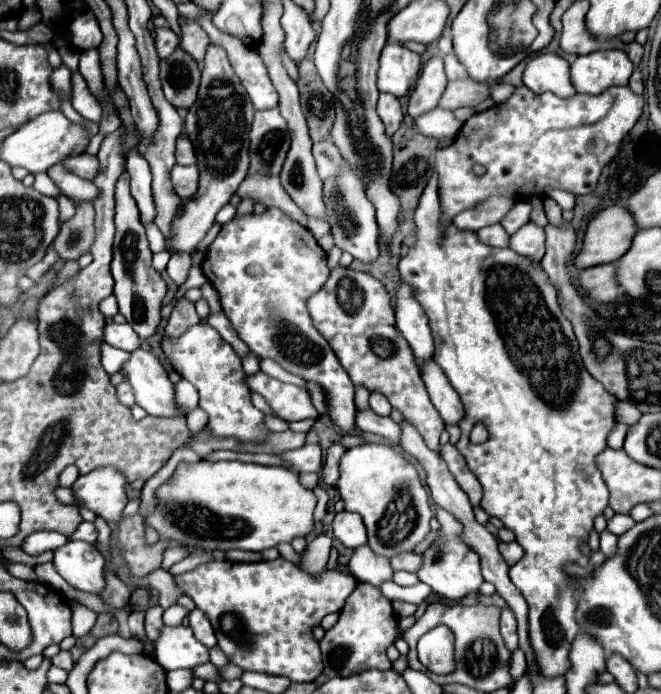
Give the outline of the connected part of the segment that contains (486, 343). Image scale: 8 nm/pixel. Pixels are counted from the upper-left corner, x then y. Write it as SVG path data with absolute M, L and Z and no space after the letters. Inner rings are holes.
M434 172L432 178L428 180L418 208L414 212L414 224L416 224L416 244L408 250L408 254L404 258L400 258L398 264L398 272L400 278L406 286L412 288L414 298L418 300L418 304L424 308L428 320L430 320L430 328L432 328L432 336L434 336L434 344L436 344L436 352L434 352L434 362L442 368L442 372L446 374L446 378L450 380L452 388L458 392L464 410L466 410L466 418L460 422L460 442L456 444L456 448L460 450L460 454L466 458L470 472L478 478L478 482L482 484L484 496L480 506L490 512L490 516L496 516L504 522L506 528L510 528L516 534L516 542L524 548L524 558L510 566L510 580L514 582L514 586L522 592L524 600L528 602L528 636L530 636L530 644L532 644L532 652L534 652L534 662L538 668L538 674L546 676L546 678L556 678L562 676L568 670L568 652L570 652L570 644L578 632L578 624L574 620L574 592L576 592L576 578L570 576L564 568L568 564L574 564L582 552L580 552L580 544L588 542L590 532L594 530L594 520L596 516L600 516L604 512L604 508L608 506L608 498L610 492L598 472L596 466L596 456L608 446L606 438L610 434L610 430L616 424L616 398L610 396L610 392L606 392L602 388L602 384L598 384L598 380L594 380L588 370L582 364L580 352L578 352L578 342L572 330L570 320L562 314L558 302L556 302L556 288L550 284L544 268L540 266L540 262L534 260L526 260L524 256L516 256L510 248L494 248L494 246L486 246L478 240L476 232L466 232L466 230L458 230L452 224L448 224L446 228L440 228L440 196L438 196L438 174ZM474 424L486 424L486 430L490 430L490 436L486 442L482 444L472 444L470 442L470 430L474 428Z

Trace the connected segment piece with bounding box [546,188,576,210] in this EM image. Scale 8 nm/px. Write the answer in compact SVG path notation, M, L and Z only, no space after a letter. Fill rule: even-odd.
M556 188L550 190L550 192L546 192L546 196L554 198L562 210L572 210L574 208L574 202L576 202L576 196L574 194L562 192L562 190L556 190Z

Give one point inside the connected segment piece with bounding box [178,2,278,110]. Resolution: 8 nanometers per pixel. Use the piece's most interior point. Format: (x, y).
(246, 63)

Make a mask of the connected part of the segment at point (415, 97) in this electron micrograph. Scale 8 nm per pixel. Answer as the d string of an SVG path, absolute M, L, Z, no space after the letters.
M434 56L426 62L426 66L420 72L416 88L410 92L408 102L408 114L410 118L418 118L438 106L438 100L446 88L446 74L444 74L444 62L442 58Z

